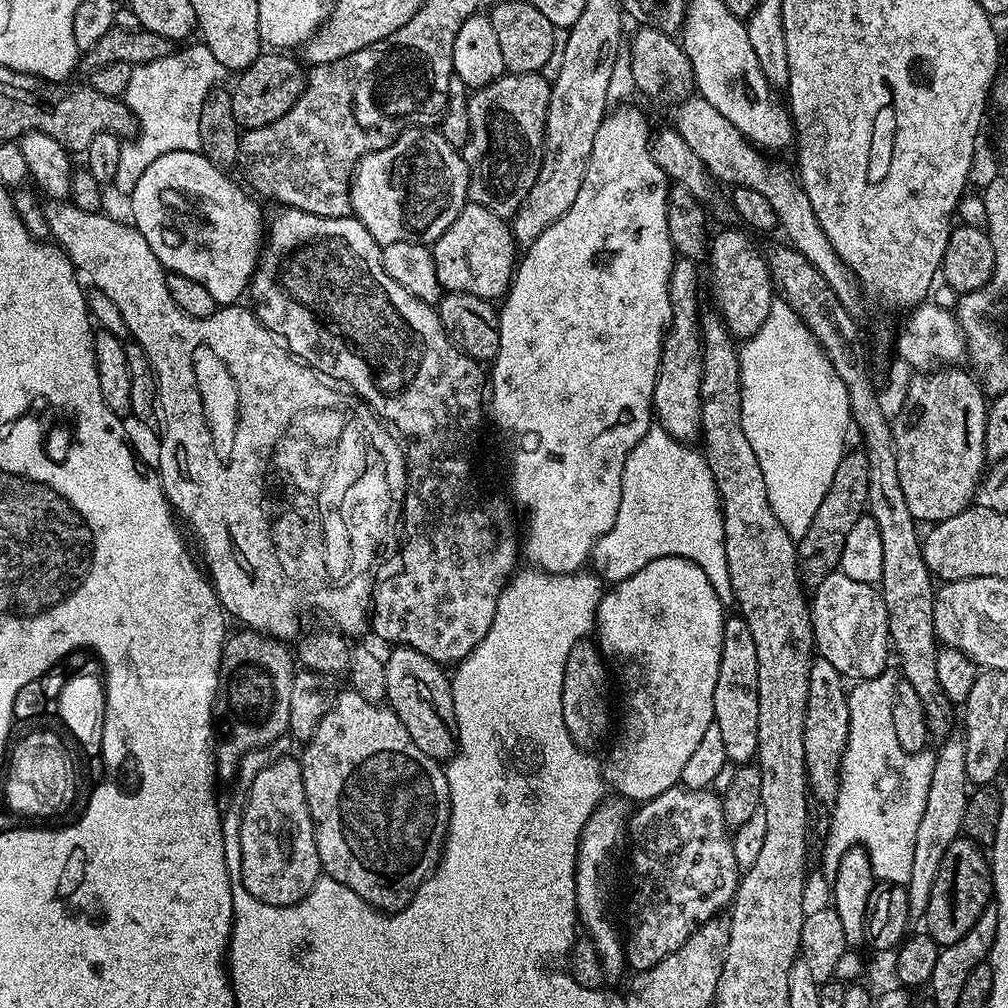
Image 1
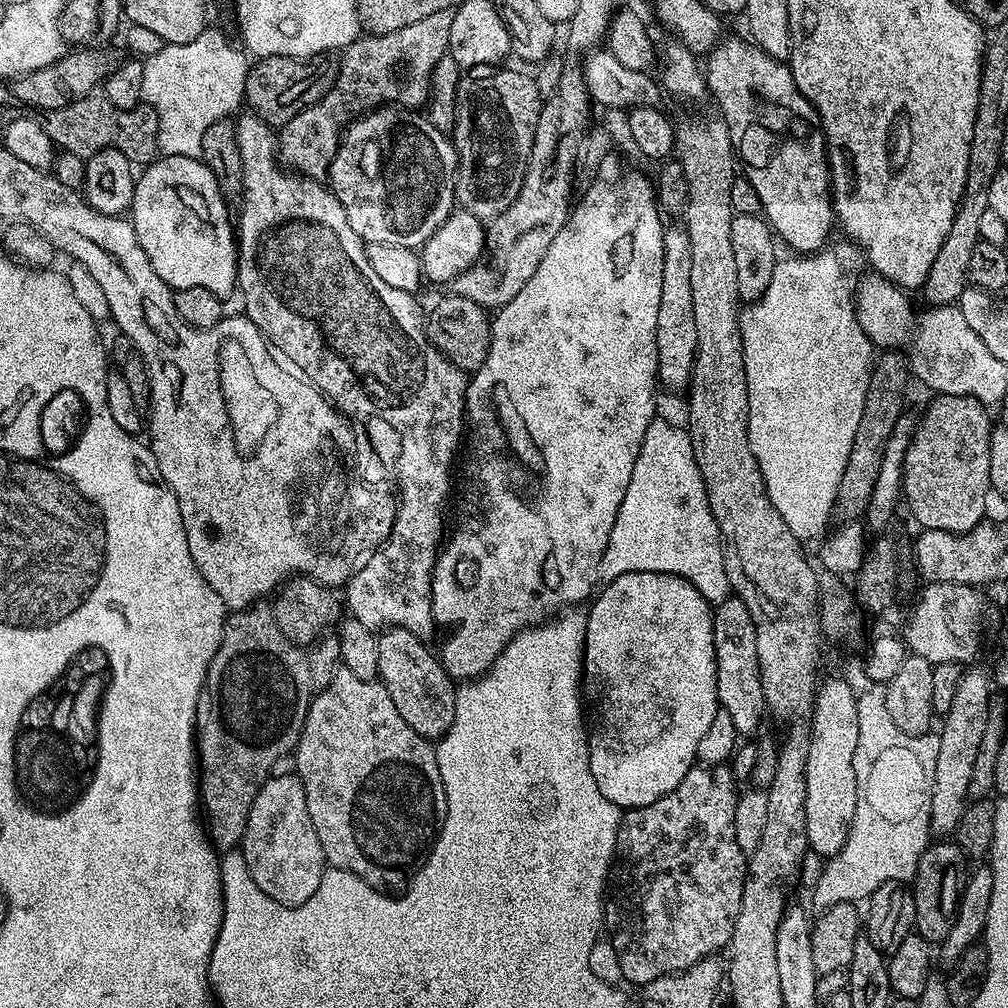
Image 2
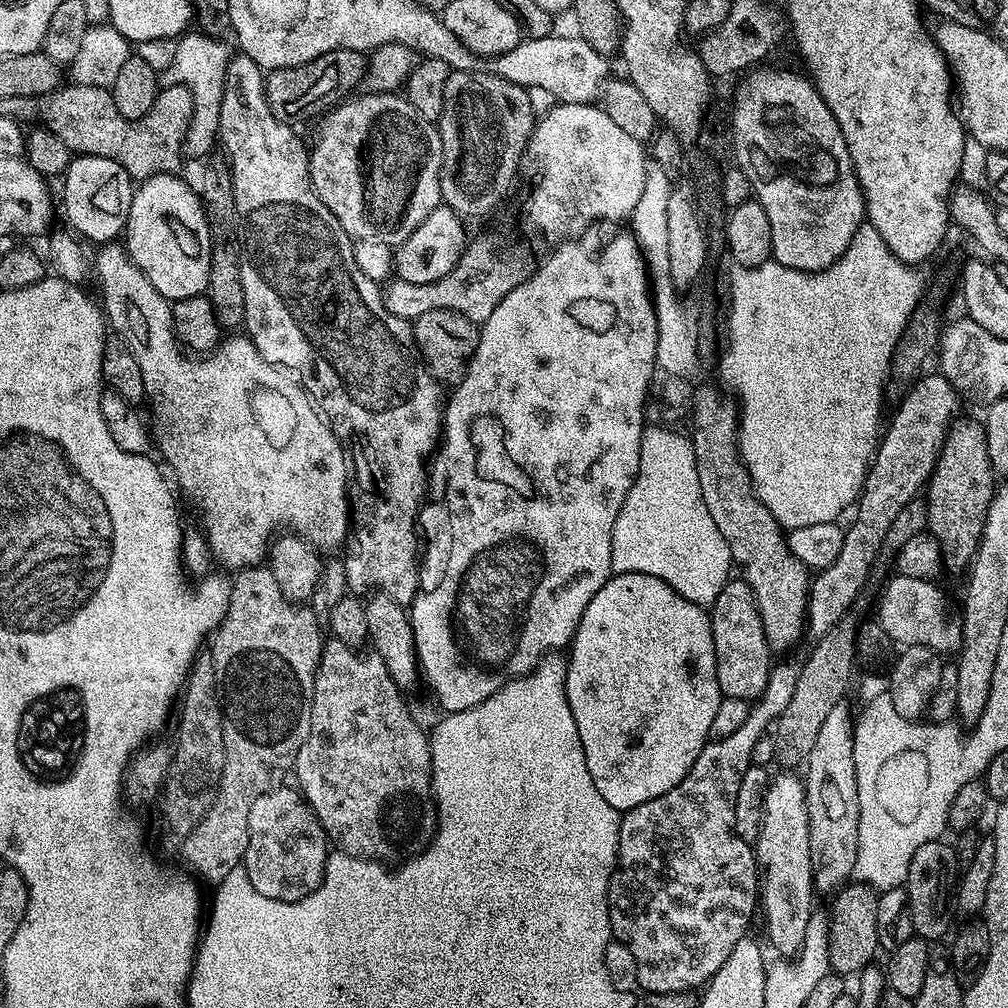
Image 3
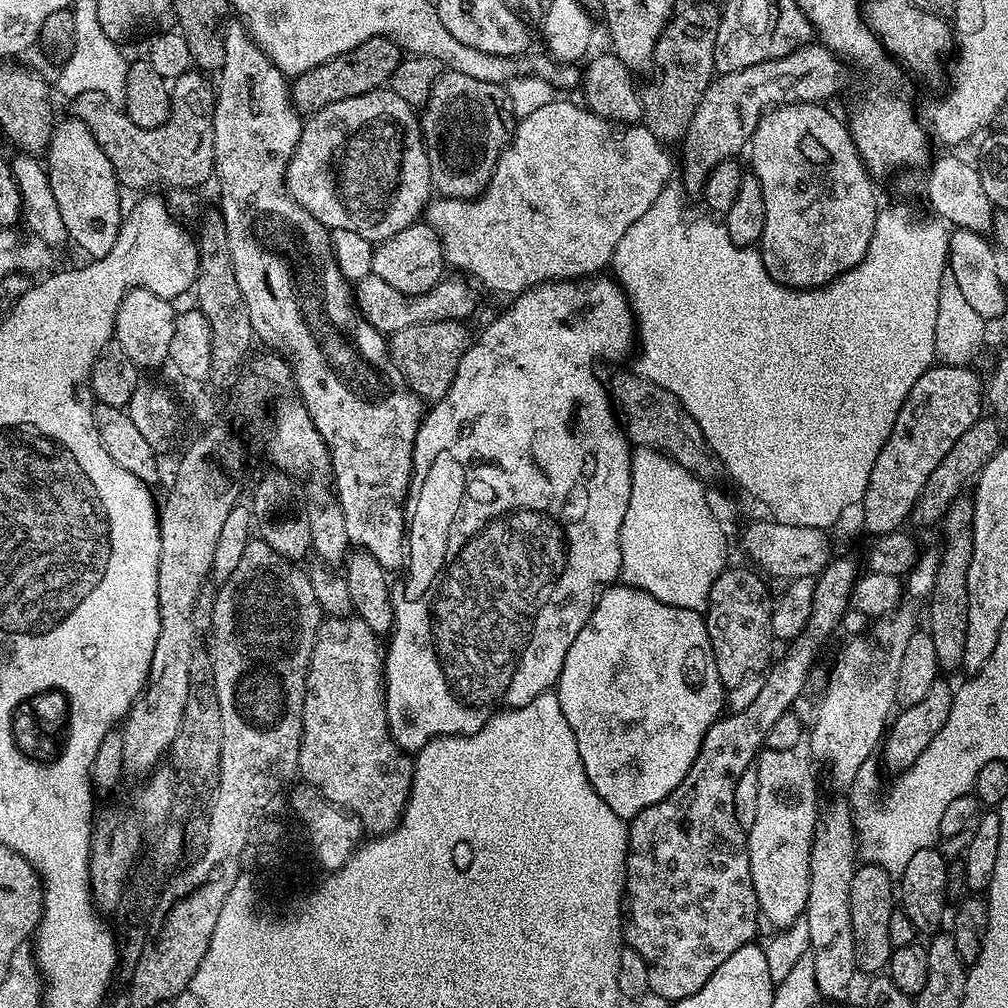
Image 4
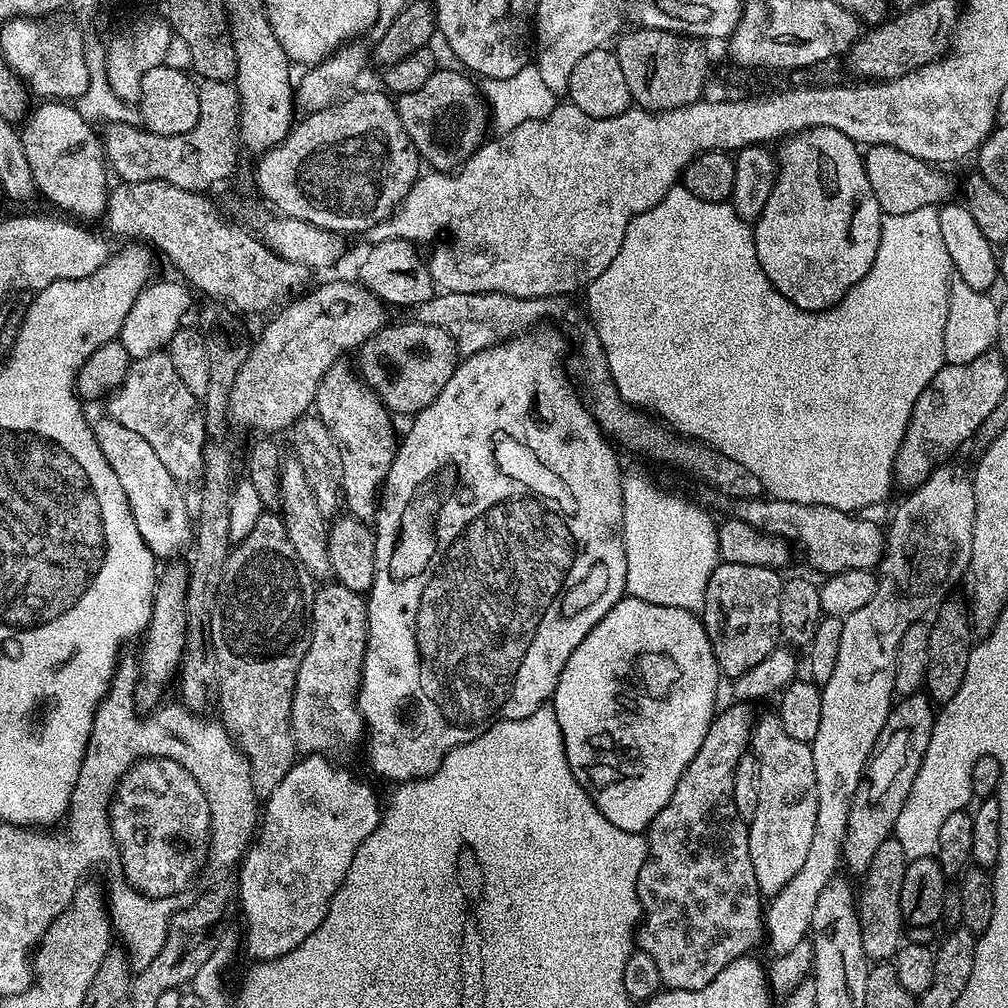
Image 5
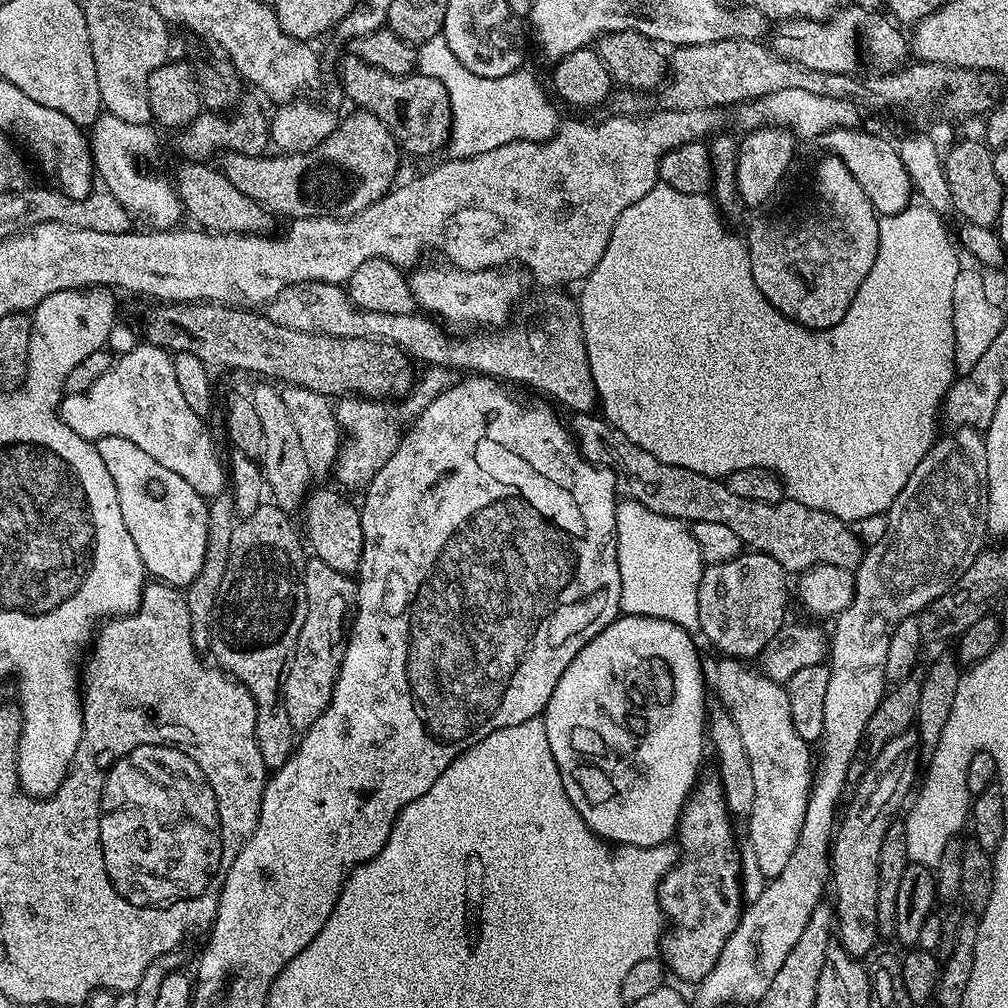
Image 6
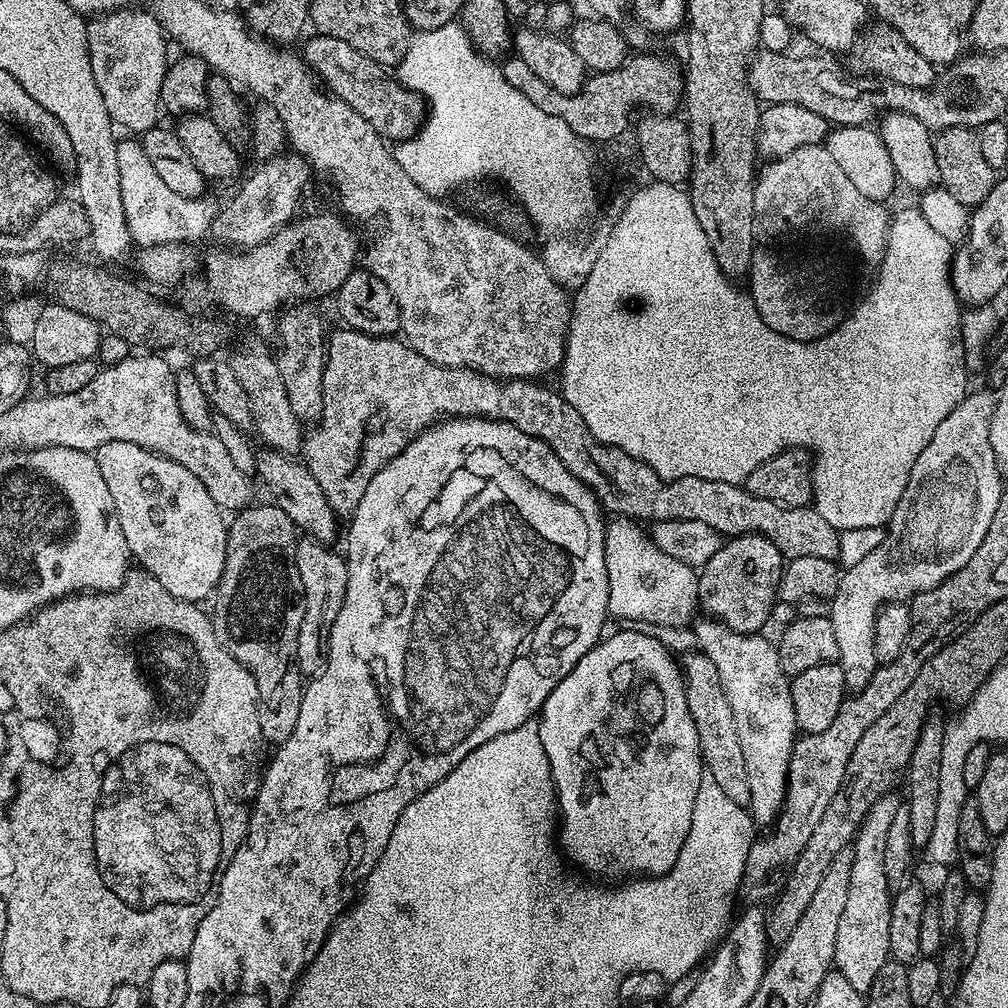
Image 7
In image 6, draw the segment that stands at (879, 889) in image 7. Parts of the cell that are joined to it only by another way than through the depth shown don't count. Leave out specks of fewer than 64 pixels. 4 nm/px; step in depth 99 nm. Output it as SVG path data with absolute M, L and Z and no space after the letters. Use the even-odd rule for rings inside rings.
M915 730L903 732L886 741L877 752L880 753L877 754L876 761L869 766L864 781L857 786L856 793L852 796L848 817L845 820L843 817L839 821L830 857L830 884L833 889L836 887L834 928L838 933L839 945L857 958L864 958L880 936L878 854L882 850L882 838L886 838L886 830L890 830L890 826L901 815L917 783L916 763L922 755L920 736ZM912 783L914 783L913 788ZM908 791L910 791L909 796ZM904 799L906 799L905 804ZM900 807L902 807L901 812Z

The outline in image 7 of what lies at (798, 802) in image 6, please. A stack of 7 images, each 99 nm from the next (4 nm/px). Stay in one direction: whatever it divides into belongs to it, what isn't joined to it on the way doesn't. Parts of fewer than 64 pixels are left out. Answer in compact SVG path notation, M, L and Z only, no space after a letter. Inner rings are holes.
M703 618L693 625L695 647L714 662L726 702L734 710L734 727L738 729L738 742L750 774L750 811L757 825L771 825L780 815L788 785L788 767L792 745L798 739L794 718L794 698L790 677L780 661L780 649L764 637L730 630L723 623Z

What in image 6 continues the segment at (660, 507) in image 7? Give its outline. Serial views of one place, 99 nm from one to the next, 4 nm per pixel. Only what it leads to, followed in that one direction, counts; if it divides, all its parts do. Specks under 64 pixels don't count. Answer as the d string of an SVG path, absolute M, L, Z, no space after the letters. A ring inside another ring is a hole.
M428 366L423 370L424 377L421 380L419 377L412 391L399 402L392 398L365 398L355 394L348 394L335 401L336 421L340 424L341 433L346 437L341 443L334 469L334 480L337 480L335 483L341 489L367 489L374 474L378 474L378 470L386 466L390 454L398 450L408 425L419 416L423 408L430 406L430 402L434 402L438 394L452 387L454 377L449 369ZM578 412L571 419L570 431L580 453L591 464L609 468L616 475L616 487L621 497L646 506L646 510L654 514L692 524L722 522L722 526L734 530L734 534L738 534L738 538L751 551L774 558L774 562L781 564L789 574L805 572L813 564L855 570L864 557L865 545L860 545L859 538L848 529L851 527L845 521L834 518L834 514L802 506L798 501L787 498L778 504L738 498L738 494L731 492L723 479L658 462L654 454L642 450L642 446L634 446L634 442L630 442L622 430L599 415Z

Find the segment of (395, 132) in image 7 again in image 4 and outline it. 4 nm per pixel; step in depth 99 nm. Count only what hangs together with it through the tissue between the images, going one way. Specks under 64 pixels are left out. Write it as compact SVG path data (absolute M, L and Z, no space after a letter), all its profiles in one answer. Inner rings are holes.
M451 70L434 82L432 96L422 112L422 131L432 164L432 186L441 197L470 200L488 187L496 163L510 143L508 118L506 92L499 84L478 82L478 78L466 78L466 74Z

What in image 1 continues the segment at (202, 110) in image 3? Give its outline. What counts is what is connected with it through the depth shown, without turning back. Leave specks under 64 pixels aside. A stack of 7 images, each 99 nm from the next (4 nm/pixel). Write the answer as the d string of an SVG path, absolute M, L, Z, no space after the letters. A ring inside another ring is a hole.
M195 42L189 48L173 50L166 58L158 58L158 62L146 62L135 65L130 74L130 86L126 93L126 103L133 116L136 117L138 131L134 138L121 143L118 158L118 174L114 181L114 188L124 194L130 194L142 178L146 166L154 162L154 158L162 158L162 154L170 154L174 150L200 151L198 138L198 118L202 118L202 106L208 98L209 92L217 87L216 84L226 76L225 68L210 54L210 50L203 42Z

